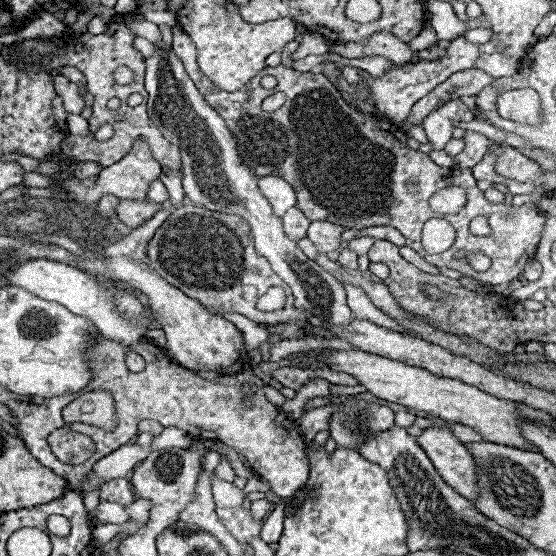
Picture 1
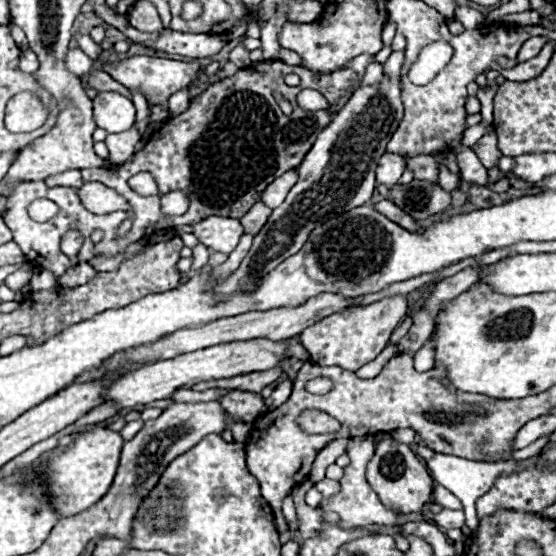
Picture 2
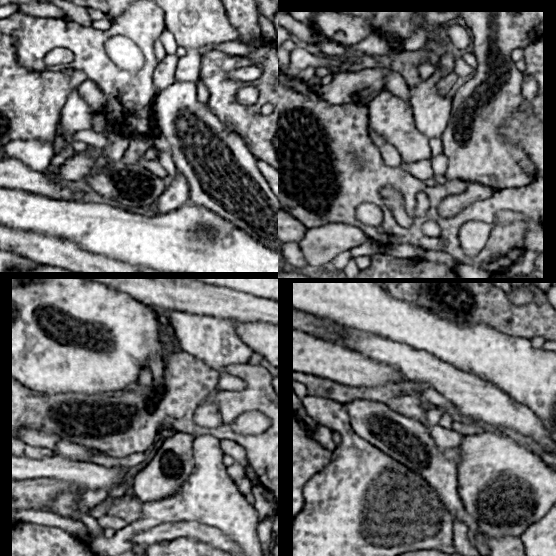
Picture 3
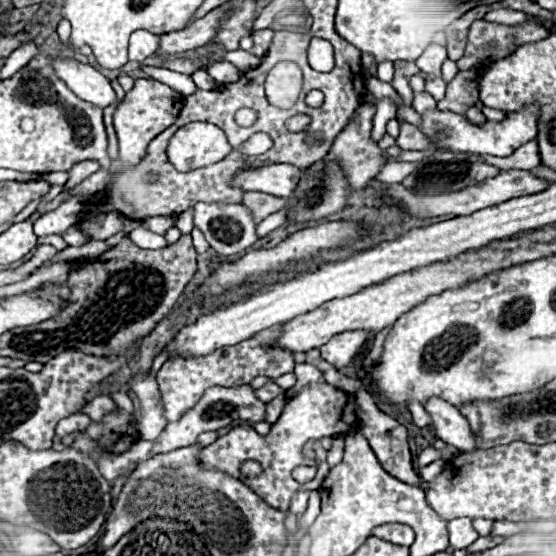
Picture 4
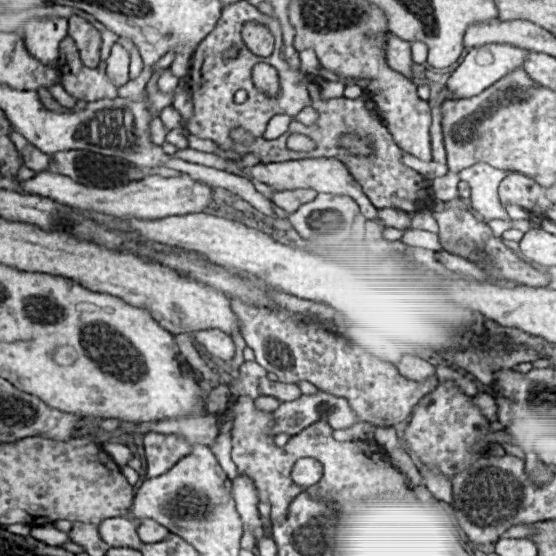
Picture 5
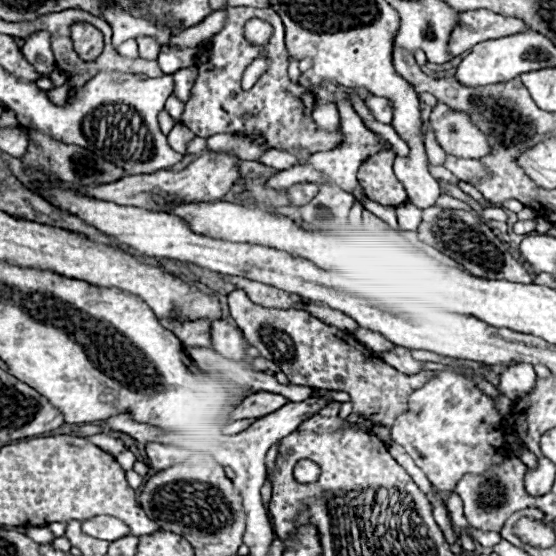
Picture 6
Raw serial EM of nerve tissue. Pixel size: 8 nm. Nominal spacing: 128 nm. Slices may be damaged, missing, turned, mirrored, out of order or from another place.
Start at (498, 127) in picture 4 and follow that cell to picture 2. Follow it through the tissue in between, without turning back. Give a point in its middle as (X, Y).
(532, 168)

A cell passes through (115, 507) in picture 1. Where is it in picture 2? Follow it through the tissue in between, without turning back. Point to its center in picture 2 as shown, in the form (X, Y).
(448, 519)

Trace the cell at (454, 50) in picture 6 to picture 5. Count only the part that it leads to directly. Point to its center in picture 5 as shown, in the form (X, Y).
(522, 34)

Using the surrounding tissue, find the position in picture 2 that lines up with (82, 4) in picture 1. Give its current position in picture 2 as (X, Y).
(473, 4)

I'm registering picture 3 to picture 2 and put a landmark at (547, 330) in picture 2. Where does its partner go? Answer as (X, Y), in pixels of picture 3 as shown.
(20, 331)

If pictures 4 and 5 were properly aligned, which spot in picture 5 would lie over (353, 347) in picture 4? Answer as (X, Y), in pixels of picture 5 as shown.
(202, 347)

